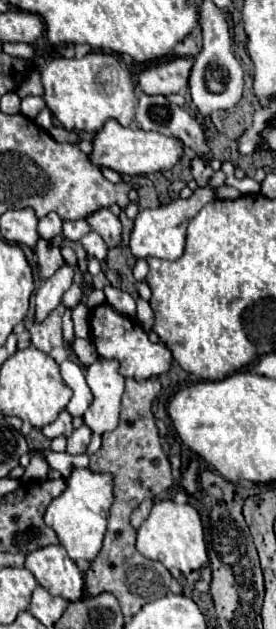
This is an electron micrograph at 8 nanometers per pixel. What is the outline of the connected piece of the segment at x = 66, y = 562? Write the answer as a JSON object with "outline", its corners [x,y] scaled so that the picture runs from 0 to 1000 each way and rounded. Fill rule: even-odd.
{"outline":[[[174,866],[94,886],[94,905],[188,946],[275,955],[304,946],[304,914],[225,866]]]}

